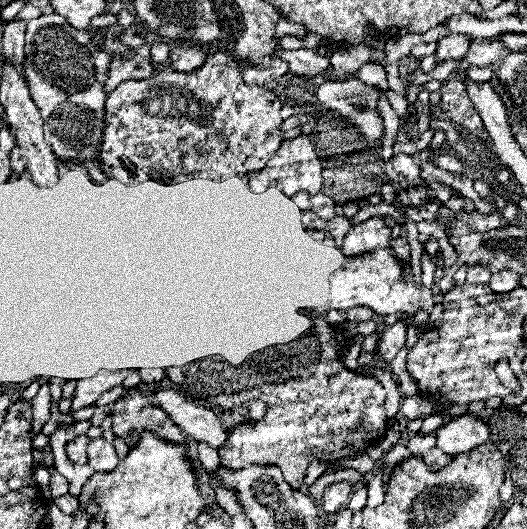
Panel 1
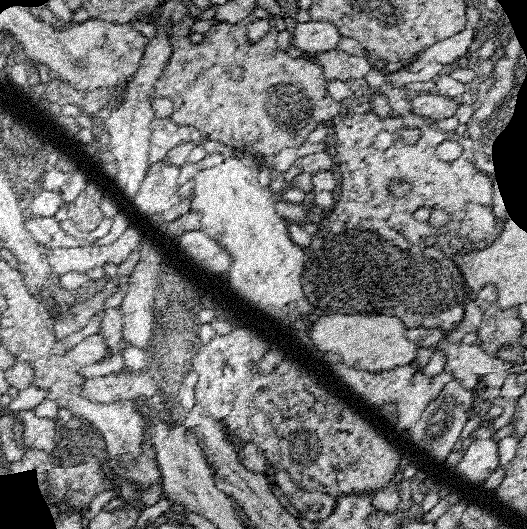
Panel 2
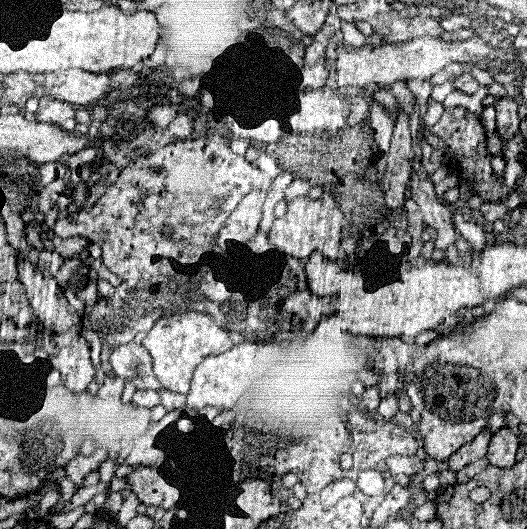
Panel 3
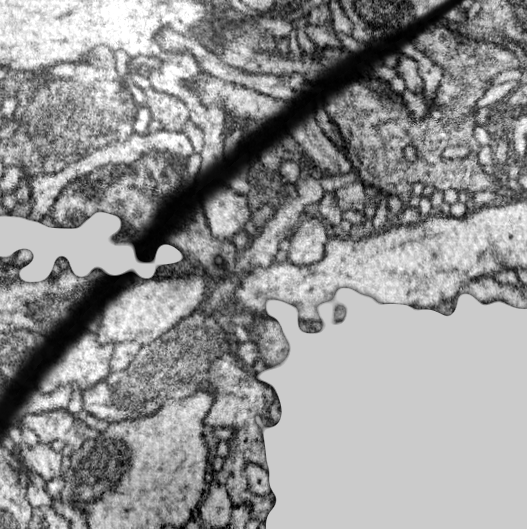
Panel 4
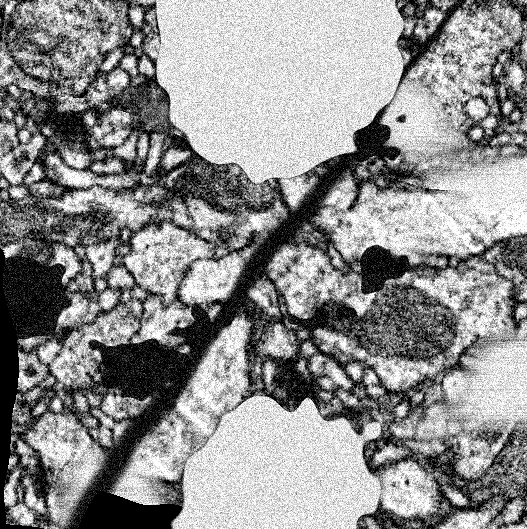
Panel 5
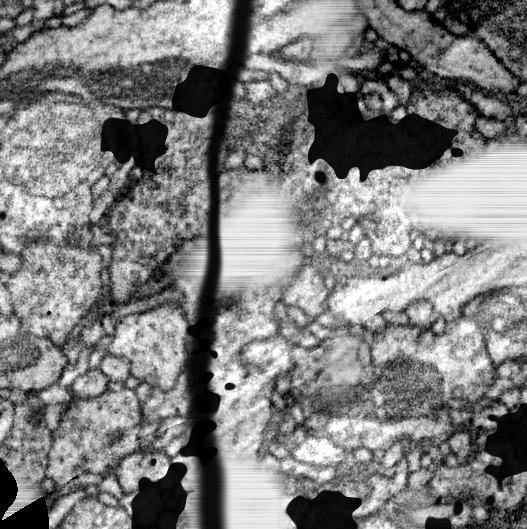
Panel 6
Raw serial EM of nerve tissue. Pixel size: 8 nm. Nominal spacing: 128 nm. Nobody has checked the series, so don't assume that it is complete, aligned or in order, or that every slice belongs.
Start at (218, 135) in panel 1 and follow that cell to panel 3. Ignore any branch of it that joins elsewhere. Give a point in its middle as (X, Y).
(163, 216)

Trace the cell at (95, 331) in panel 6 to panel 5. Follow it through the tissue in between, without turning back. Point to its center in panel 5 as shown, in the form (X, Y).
(101, 255)

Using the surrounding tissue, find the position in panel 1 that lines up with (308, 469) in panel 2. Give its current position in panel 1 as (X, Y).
(135, 93)

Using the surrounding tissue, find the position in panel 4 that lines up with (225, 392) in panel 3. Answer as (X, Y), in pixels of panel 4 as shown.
(138, 337)

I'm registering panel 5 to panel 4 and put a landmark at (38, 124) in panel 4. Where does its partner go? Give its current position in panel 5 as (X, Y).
(35, 39)

